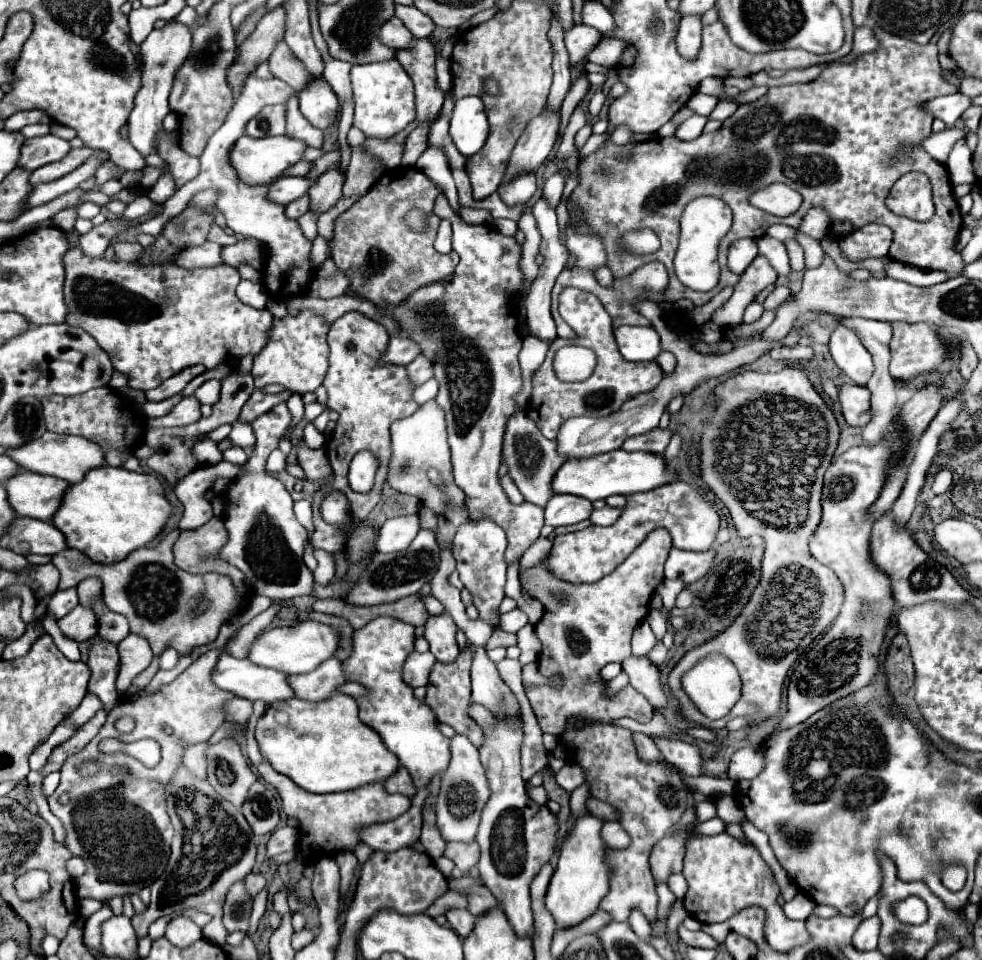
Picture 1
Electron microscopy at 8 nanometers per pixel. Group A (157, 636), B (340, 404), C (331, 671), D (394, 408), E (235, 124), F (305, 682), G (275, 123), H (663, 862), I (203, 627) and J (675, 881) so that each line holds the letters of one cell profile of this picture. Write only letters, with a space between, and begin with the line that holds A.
A I
B D
C F
E
G
H
J

